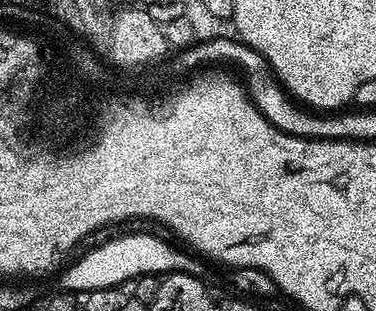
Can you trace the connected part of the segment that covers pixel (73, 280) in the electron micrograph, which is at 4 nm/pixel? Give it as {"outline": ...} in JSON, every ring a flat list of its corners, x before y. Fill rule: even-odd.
{"outline":[[123,235,120,239,111,239,108,243,103,243,100,247,85,252,64,273,62,290,67,293,86,293,106,287,115,287,118,283,130,283,142,275,159,277,164,273,178,273,202,276,204,272,202,265,198,263,200,260,194,254,183,251,178,251,173,244,166,243,165,240,158,239,155,235]]}

